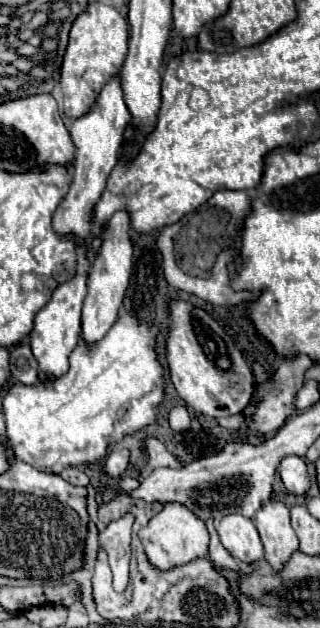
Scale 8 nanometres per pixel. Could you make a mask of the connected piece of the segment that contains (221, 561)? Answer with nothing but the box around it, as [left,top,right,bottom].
[207,520,239,572]

